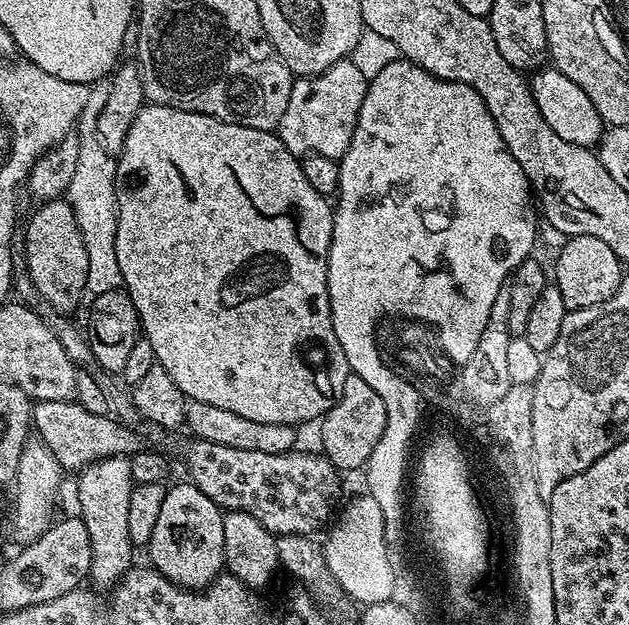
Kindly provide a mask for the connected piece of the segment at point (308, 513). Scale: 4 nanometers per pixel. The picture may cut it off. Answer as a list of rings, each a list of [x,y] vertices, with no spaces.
[[[190,439],[186,445],[186,469],[192,484],[204,491],[219,510],[244,511],[275,535],[314,535],[317,529],[327,528],[335,512],[334,500],[340,497],[340,473],[325,455],[298,452],[268,455],[264,451],[240,451],[220,443]]]

